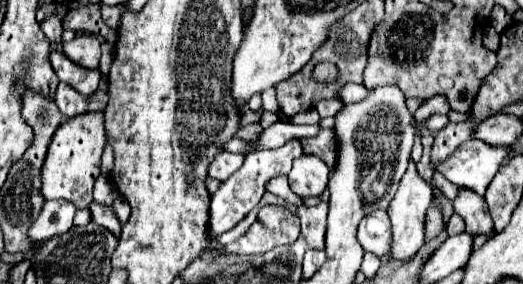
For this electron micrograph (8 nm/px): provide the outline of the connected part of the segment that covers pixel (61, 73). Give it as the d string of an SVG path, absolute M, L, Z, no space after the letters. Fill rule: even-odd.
M51 50L49 60L57 78L75 88L79 94L89 96L97 90L101 78L99 70L85 70L83 66L73 66L73 62L69 62L69 58L65 58L65 54L61 54L59 50Z

